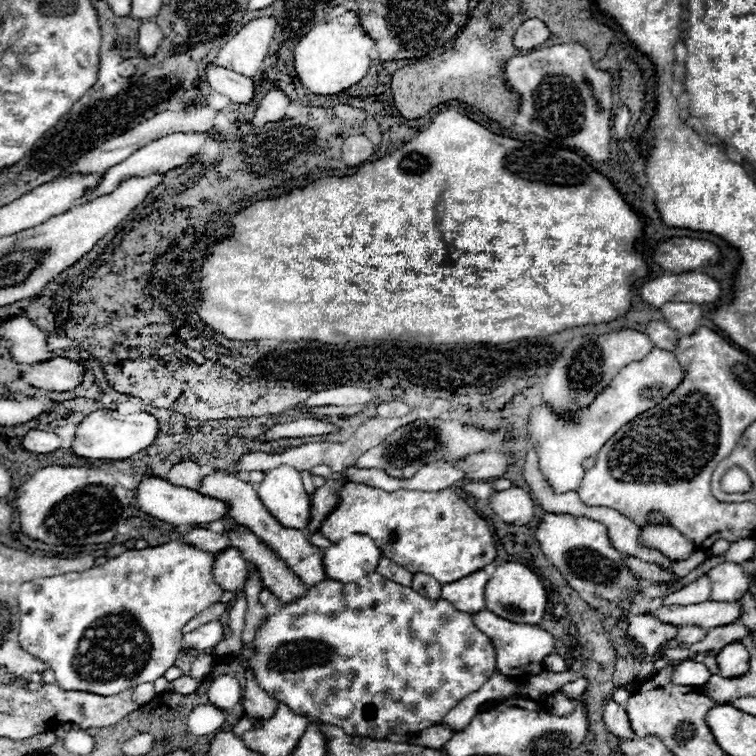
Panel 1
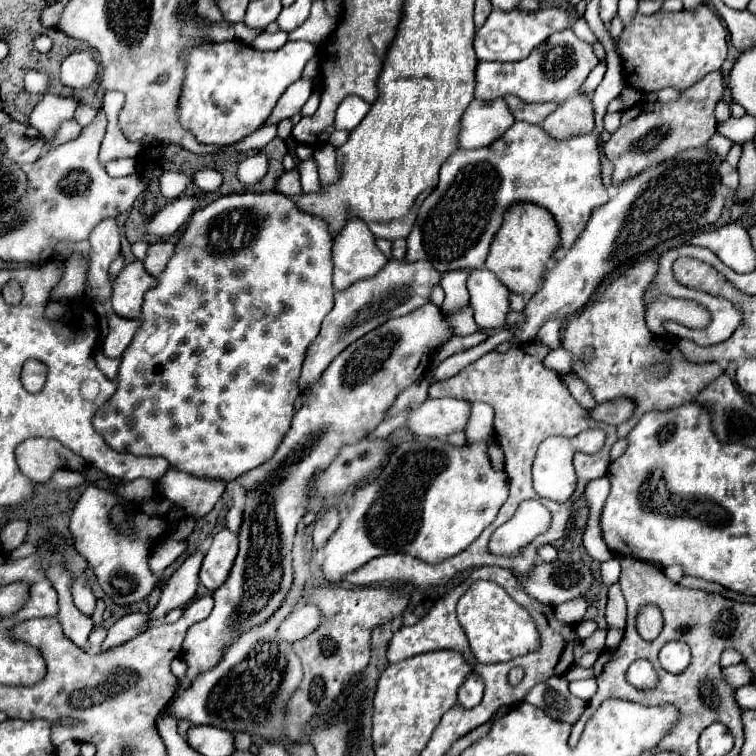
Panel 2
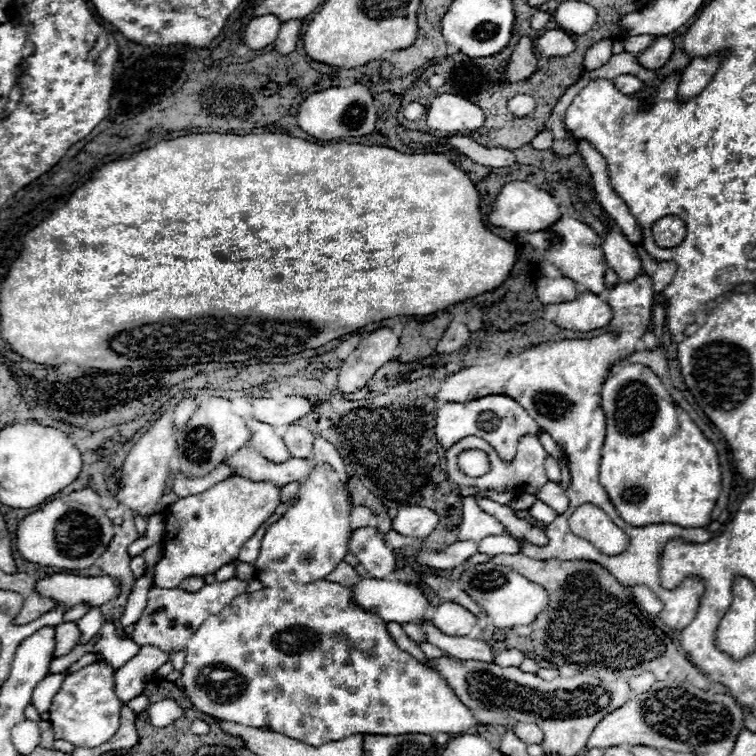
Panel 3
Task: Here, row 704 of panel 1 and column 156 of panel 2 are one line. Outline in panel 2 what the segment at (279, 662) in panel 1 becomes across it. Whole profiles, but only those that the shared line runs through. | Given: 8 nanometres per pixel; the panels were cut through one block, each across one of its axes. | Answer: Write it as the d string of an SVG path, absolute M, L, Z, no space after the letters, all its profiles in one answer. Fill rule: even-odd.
M244 192L244 194L232 194L218 198L216 202L208 204L202 210L196 210L190 218L190 224L182 238L176 244L176 252L170 258L166 270L158 276L158 286L150 290L144 298L142 306L142 326L140 332L136 332L132 344L126 348L122 356L122 364L118 370L118 390L116 394L96 412L94 416L94 428L106 438L106 442L120 450L120 452L132 452L132 454L150 454L150 456L162 456L166 458L172 466L190 472L192 476L206 476L206 478L222 478L226 482L242 476L244 472L250 472L264 462L268 462L280 442L284 440L290 420L294 416L294 400L300 396L296 388L296 380L300 376L300 368L304 362L304 352L308 344L318 336L320 324L324 316L332 310L334 304L334 290L332 290L332 238L328 234L328 226L320 218L312 218L304 212L300 212L286 196L278 192L270 194L254 194L254 192ZM234 210L242 214L252 214L258 218L258 228L256 234L252 236L250 244L236 250L236 252L212 252L210 250L210 230L222 220L224 216L232 214Z

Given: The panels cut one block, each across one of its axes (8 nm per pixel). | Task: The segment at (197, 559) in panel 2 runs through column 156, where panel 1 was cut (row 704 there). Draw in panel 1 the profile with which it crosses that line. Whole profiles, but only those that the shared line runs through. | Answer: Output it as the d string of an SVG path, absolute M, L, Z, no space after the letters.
M606 700L606 702L604 702L602 718L604 718L606 730L612 732L614 736L636 736L636 734L632 732L632 728L630 728L626 710L624 710L620 704L616 704L614 700Z

